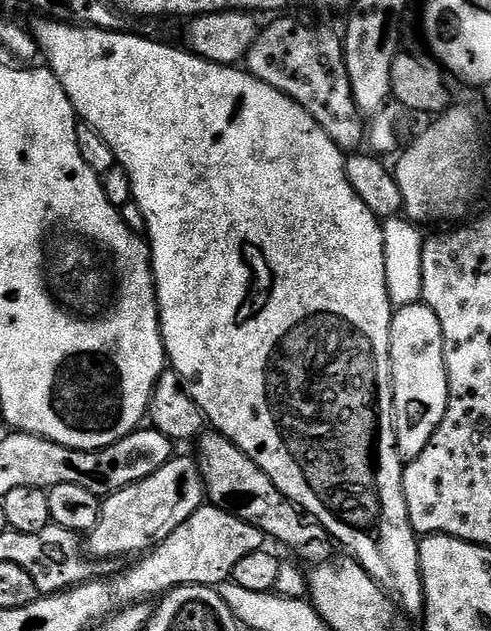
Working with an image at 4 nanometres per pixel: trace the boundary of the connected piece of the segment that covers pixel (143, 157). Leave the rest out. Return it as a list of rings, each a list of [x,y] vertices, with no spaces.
[[[65,20],[41,21],[45,22],[37,22],[34,26],[31,26],[31,33],[34,41],[37,42],[40,57],[42,59],[45,57],[49,61],[46,62],[48,69],[52,70],[59,80],[63,92],[67,92],[78,119],[84,125],[91,127],[105,141],[107,148],[111,148],[114,163],[124,170],[129,178],[131,192],[133,193],[132,201],[135,206],[137,202],[138,211],[136,210],[136,213],[143,223],[143,228],[145,224],[146,231],[144,230],[144,233],[147,235],[149,261],[153,263],[153,284],[157,288],[157,310],[161,314],[161,335],[163,336],[168,365],[181,379],[185,390],[191,396],[191,400],[195,404],[199,404],[199,408],[205,413],[206,423],[216,433],[235,443],[260,470],[267,472],[271,484],[275,484],[275,488],[279,488],[279,492],[283,492],[283,496],[290,498],[294,504],[301,507],[304,513],[310,514],[316,522],[323,524],[323,528],[328,532],[334,543],[338,547],[346,546],[350,550],[346,551],[372,576],[374,582],[393,599],[400,609],[402,606],[409,614],[424,615],[425,593],[423,592],[423,580],[421,579],[419,548],[417,547],[419,535],[411,528],[411,520],[407,516],[407,500],[403,496],[405,466],[401,453],[397,450],[397,429],[393,426],[393,366],[389,362],[389,329],[393,323],[395,307],[387,292],[385,249],[383,248],[383,232],[381,231],[383,222],[382,219],[375,217],[371,212],[371,208],[367,208],[367,204],[363,204],[363,200],[359,200],[355,188],[351,188],[345,171],[346,155],[336,146],[335,140],[331,140],[331,136],[327,136],[327,132],[323,132],[321,125],[299,103],[291,100],[285,94],[280,94],[275,88],[271,88],[271,84],[263,84],[263,80],[251,76],[244,69],[237,66],[220,66],[214,62],[197,58],[184,48],[176,50],[173,46],[164,46],[161,42],[152,42],[149,38],[140,38],[137,34],[129,34],[130,32],[101,30],[97,26],[78,26]]]

